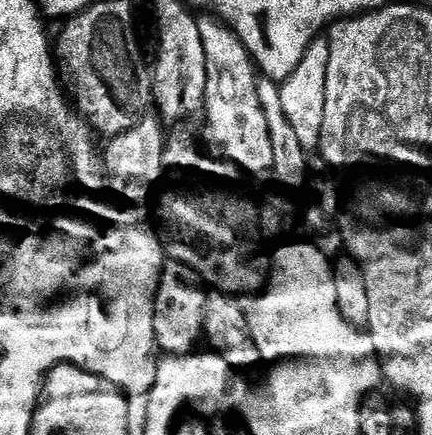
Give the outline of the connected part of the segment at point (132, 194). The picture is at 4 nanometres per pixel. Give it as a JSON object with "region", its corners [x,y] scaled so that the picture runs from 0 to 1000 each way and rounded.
{"region":[[[331,264],[326,276],[313,278],[292,301],[262,315],[248,329],[255,333],[241,340],[250,432],[257,444],[264,439],[275,451],[271,453],[275,462],[301,474],[333,467],[347,451],[347,437],[363,428],[366,411],[380,402],[375,356],[387,306],[380,294],[375,303],[375,292],[380,292],[377,278],[363,264]]]}

